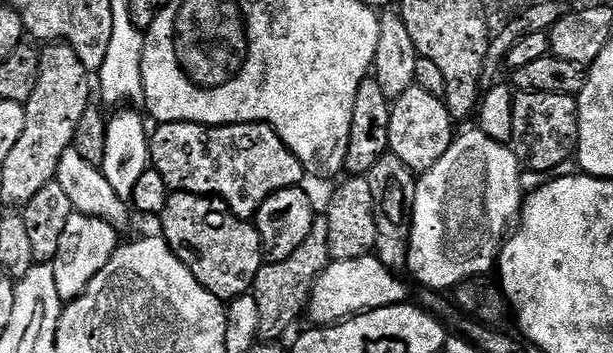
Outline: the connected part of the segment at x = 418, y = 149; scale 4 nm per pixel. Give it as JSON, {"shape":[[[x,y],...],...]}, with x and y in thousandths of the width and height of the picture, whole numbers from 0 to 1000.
{"shape":[[[677,238],[656,261],[656,272],[644,278],[638,303],[635,428],[646,436],[649,453],[656,453],[656,465],[662,465],[680,496],[688,496],[708,476],[721,442],[728,442],[737,405],[741,348],[731,326],[731,309],[719,280],[701,272],[701,261]]]}

